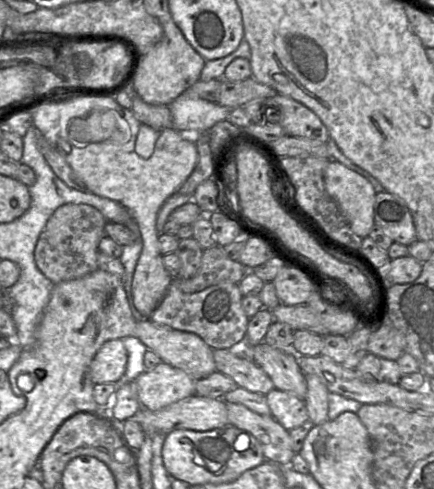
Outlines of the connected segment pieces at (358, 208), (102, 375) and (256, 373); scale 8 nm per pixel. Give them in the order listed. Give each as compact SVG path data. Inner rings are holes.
M329 160L324 186L351 230L361 238L367 237L375 223L376 192L371 183L338 161Z
M122 339L106 341L97 351L89 366L94 384L122 382L127 365L127 351Z
M248 343L229 349L214 349L216 371L232 378L239 387L266 395L275 389L270 377L246 355Z

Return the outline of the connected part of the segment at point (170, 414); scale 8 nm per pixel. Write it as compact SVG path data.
M192 395L157 411L141 408L131 419L138 422L146 436L157 433L168 434L174 430L209 431L229 425L226 402Z

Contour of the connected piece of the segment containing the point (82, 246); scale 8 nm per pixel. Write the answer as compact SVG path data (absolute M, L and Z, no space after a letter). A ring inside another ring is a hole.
M64 204L49 217L34 250L38 269L53 283L83 277L99 269L98 243L104 233L107 219L88 204Z

